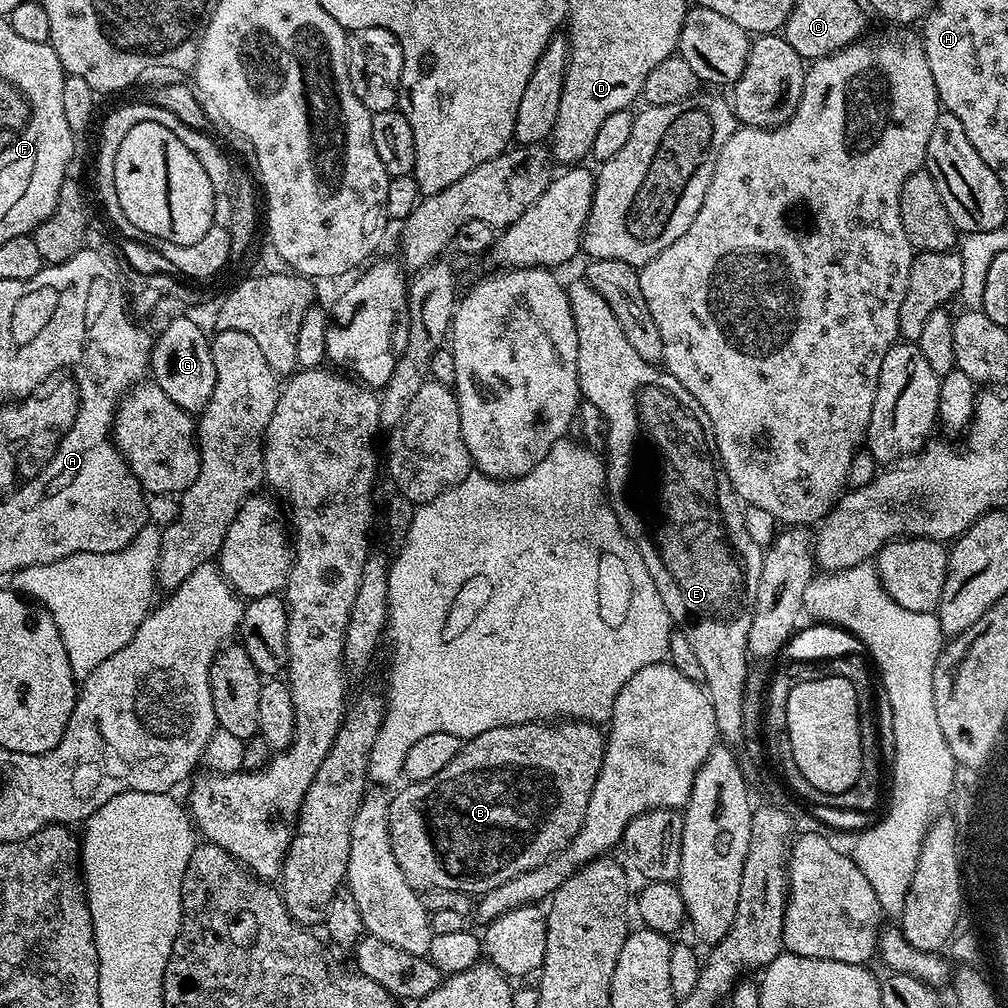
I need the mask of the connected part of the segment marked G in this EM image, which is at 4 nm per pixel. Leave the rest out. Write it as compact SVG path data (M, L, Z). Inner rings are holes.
M176 316L150 344L150 376L154 383L189 414L199 413L212 397L214 388L214 358L209 337L188 316Z

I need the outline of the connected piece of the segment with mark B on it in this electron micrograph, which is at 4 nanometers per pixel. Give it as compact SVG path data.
M577 719L571 722L529 722L498 726L494 730L486 730L486 734L478 734L471 740L463 741L460 745L460 753L452 759L450 766L434 774L434 778L405 783L403 785L405 788L396 797L388 800L388 829L394 858L398 858L398 866L402 866L402 874L406 874L406 882L410 882L410 886L417 890L437 888L483 894L494 890L494 886L502 886L502 882L510 882L518 874L547 864L555 852L561 852L576 837L586 818L586 806L590 806L590 794L594 790L594 782L598 778L604 761L606 736L603 731L600 731L597 725Z

